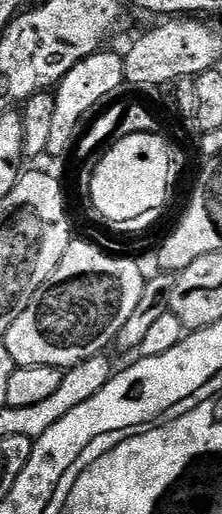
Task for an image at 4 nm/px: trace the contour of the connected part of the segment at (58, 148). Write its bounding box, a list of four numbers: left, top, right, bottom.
[45,51,126,157]

